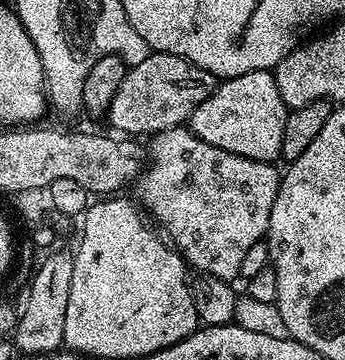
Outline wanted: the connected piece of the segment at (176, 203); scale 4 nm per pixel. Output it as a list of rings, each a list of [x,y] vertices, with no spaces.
[[[180,125],[168,131],[158,131],[156,135],[150,136],[149,162],[146,164],[143,174],[139,176],[134,184],[133,190],[135,190],[136,195],[134,195],[134,198],[149,215],[151,213],[155,217],[156,220],[154,219],[154,222],[161,228],[162,234],[170,240],[175,250],[183,256],[184,260],[194,270],[196,267],[196,272],[231,281],[239,275],[241,260],[245,258],[245,252],[252,245],[260,243],[269,229],[269,213],[273,213],[273,201],[277,201],[277,189],[281,178],[280,168],[277,168],[278,166],[275,163],[253,161],[249,157],[241,157],[237,153],[229,153],[225,149],[217,149],[217,145],[209,145],[209,141],[201,141],[201,137],[194,135],[186,126]]]

